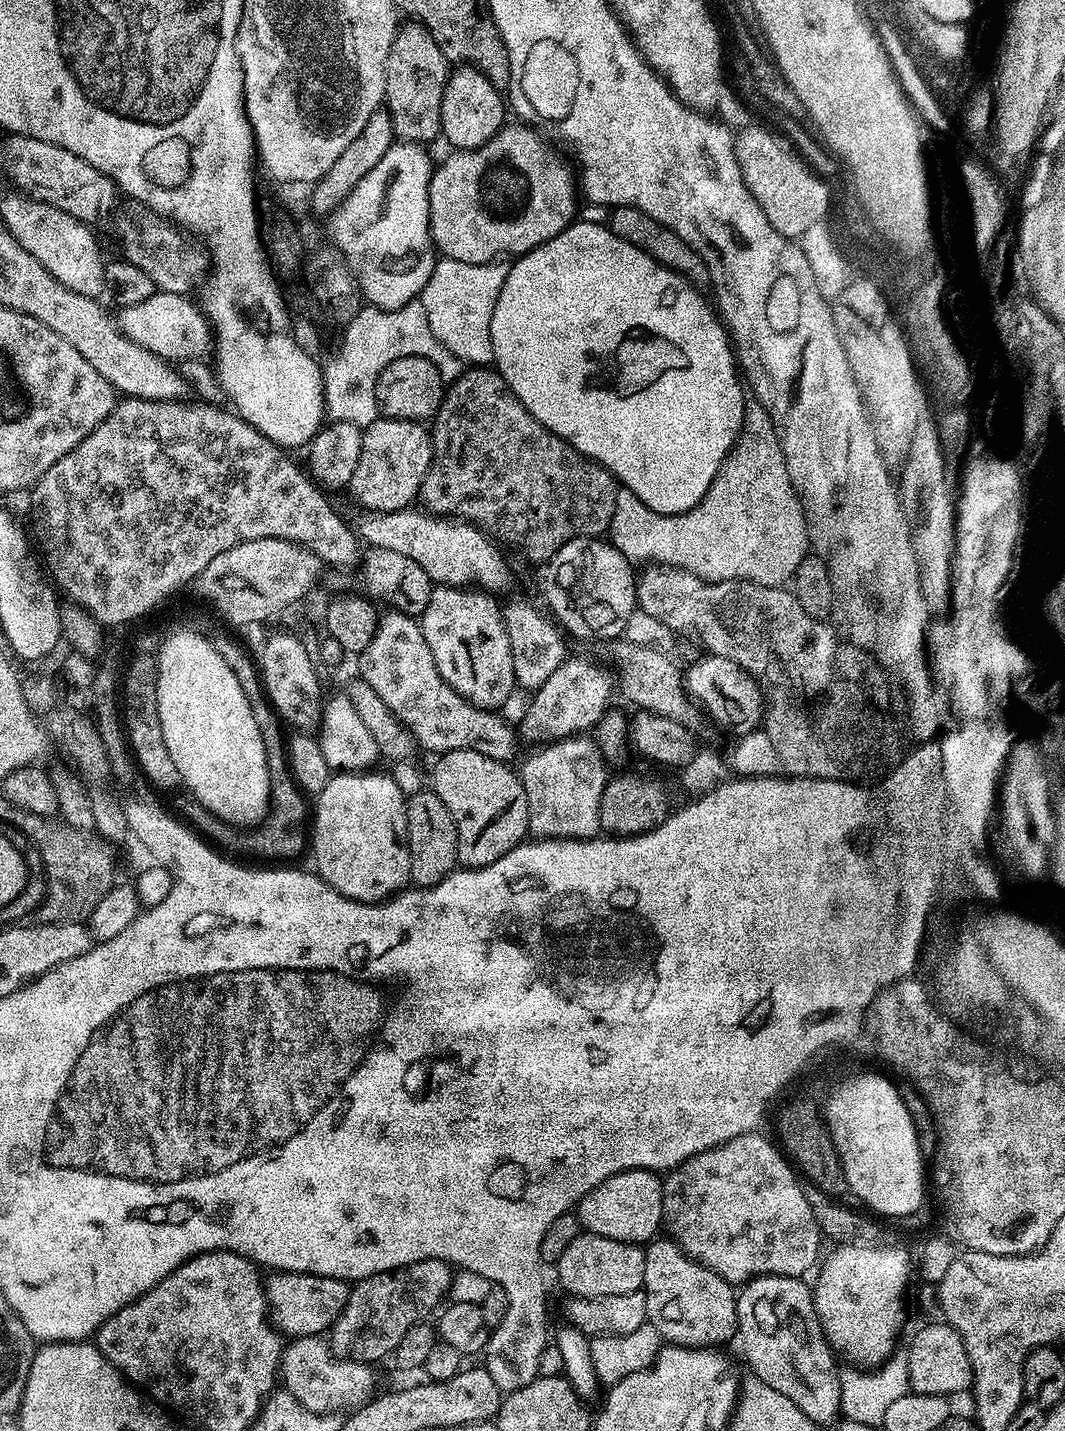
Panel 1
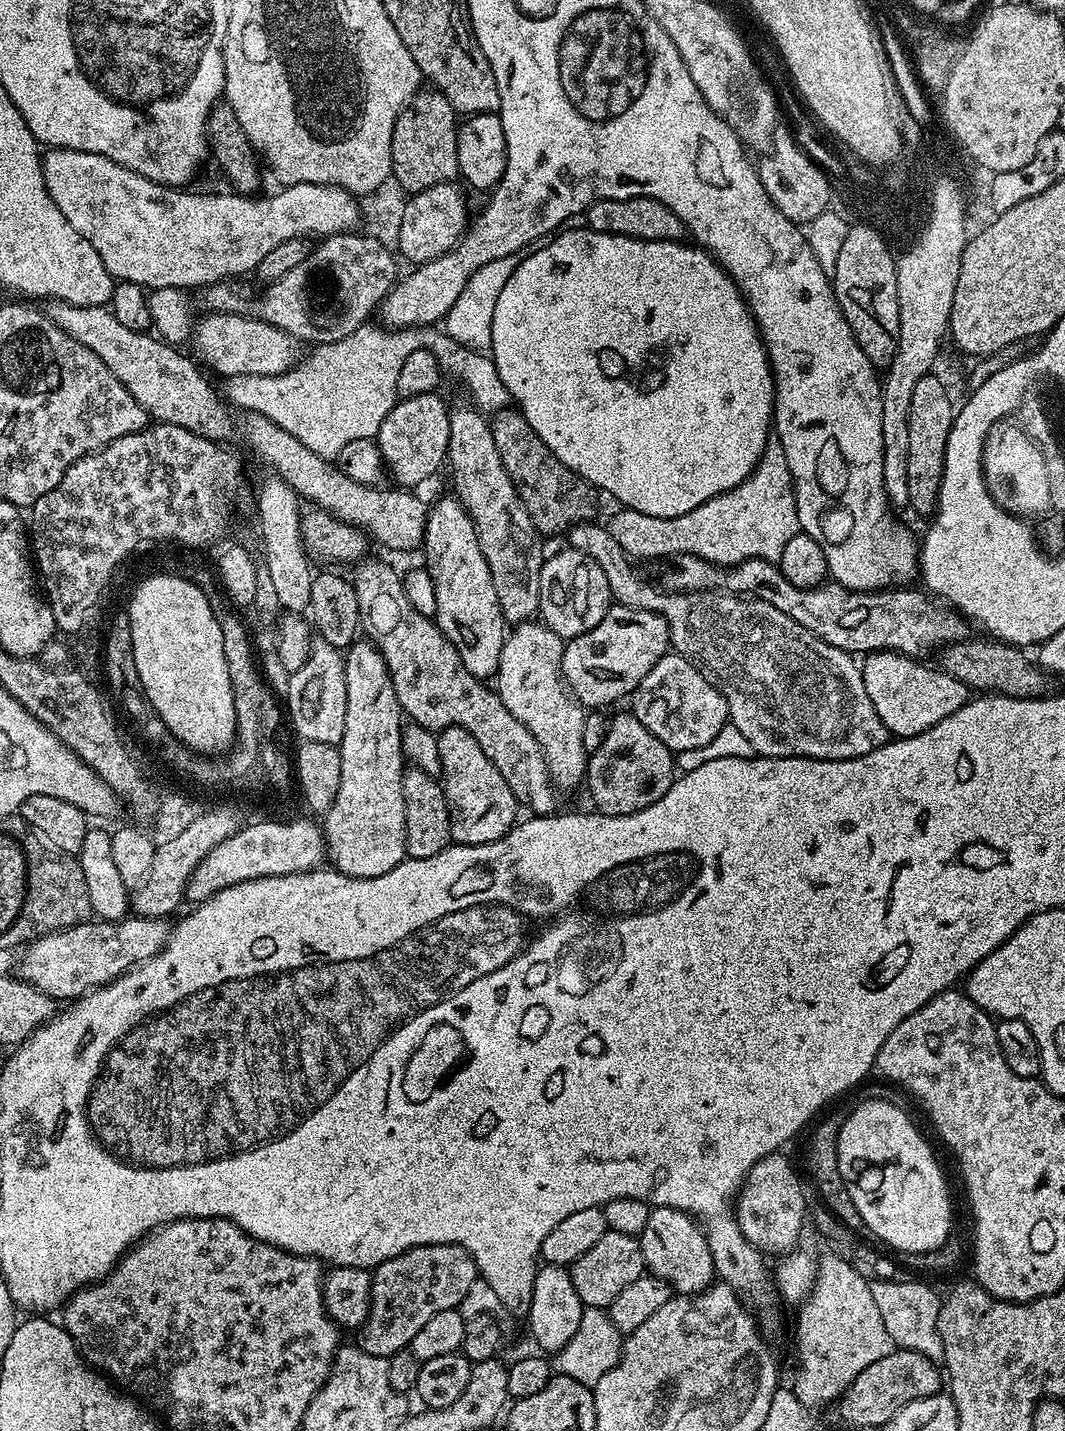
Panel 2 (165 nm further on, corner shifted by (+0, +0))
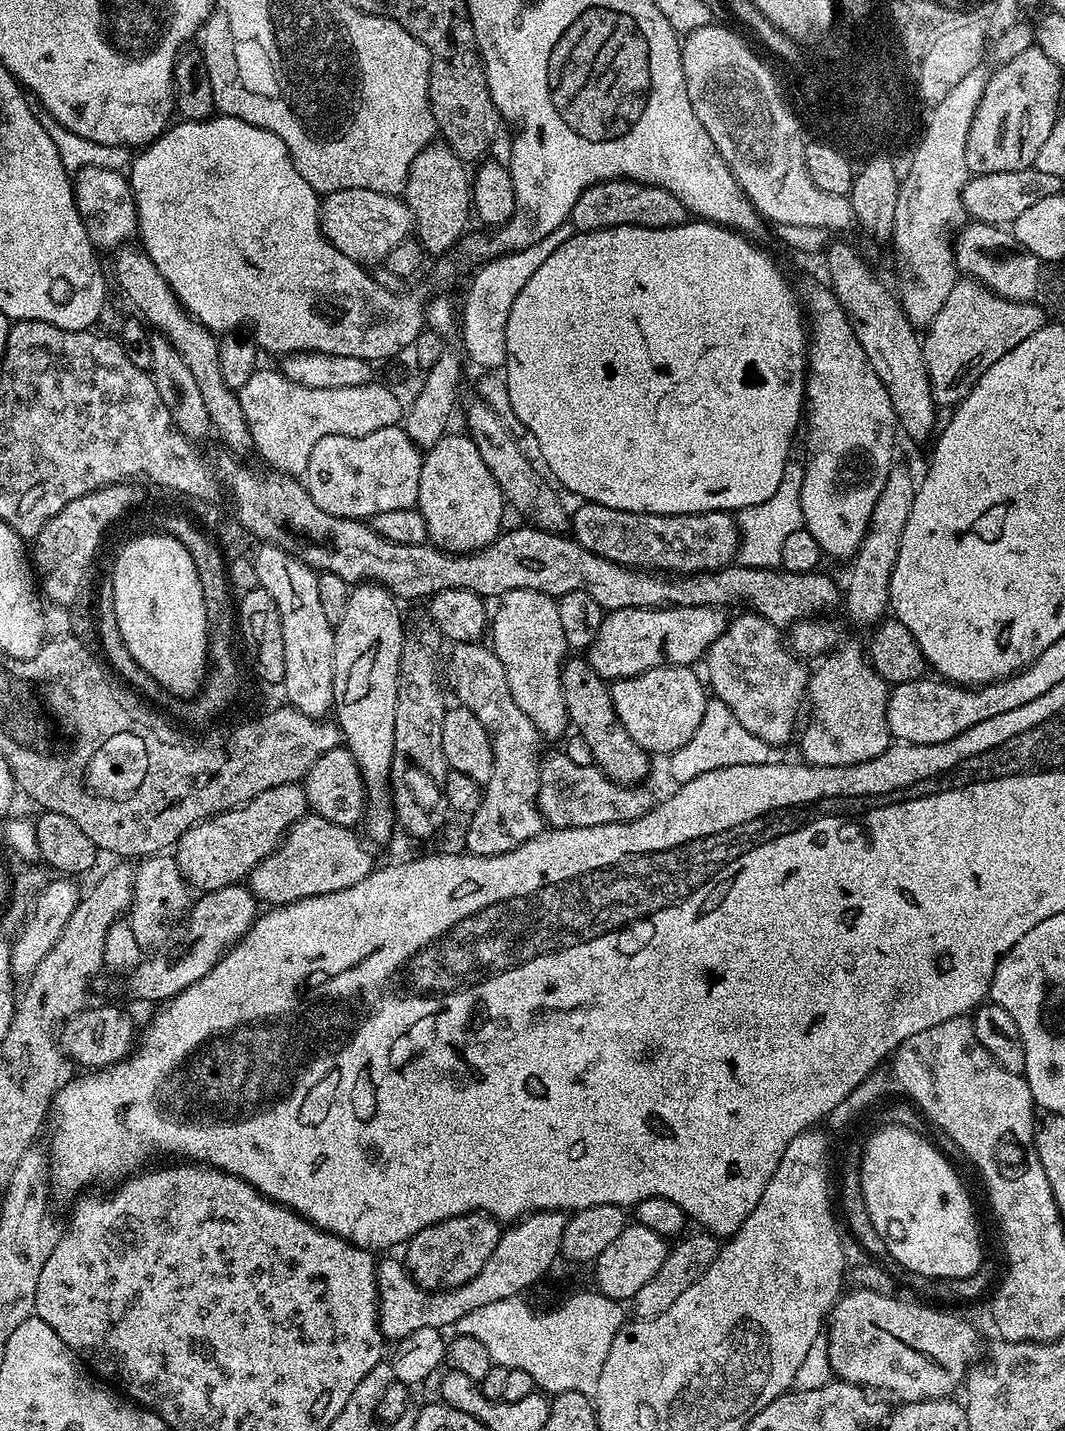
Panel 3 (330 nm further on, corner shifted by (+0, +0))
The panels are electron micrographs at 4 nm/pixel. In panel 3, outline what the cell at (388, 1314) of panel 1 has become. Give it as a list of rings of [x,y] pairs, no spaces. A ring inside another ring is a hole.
[[[467,1212],[454,1218],[446,1218],[437,1224],[426,1226],[414,1234],[403,1249],[402,1259],[408,1266],[408,1272],[423,1288],[439,1290],[441,1288],[457,1288],[482,1270],[486,1266],[486,1261],[490,1259],[490,1254],[494,1254],[494,1246],[498,1246],[500,1234],[502,1231],[501,1221],[488,1216],[484,1212]]]

